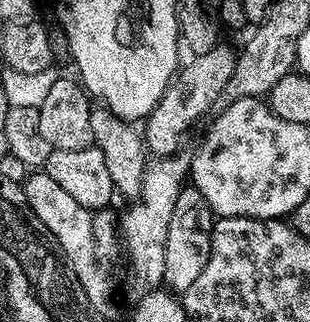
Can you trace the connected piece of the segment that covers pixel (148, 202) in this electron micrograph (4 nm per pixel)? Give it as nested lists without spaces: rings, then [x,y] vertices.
[[[172,155],[152,160],[143,173],[139,196],[130,202],[123,217],[118,218],[117,228],[121,234],[121,245],[131,256],[131,269],[144,281],[144,286],[155,287],[163,280],[165,267],[165,231],[169,227],[169,215],[173,203],[189,177],[189,161],[186,156]]]

